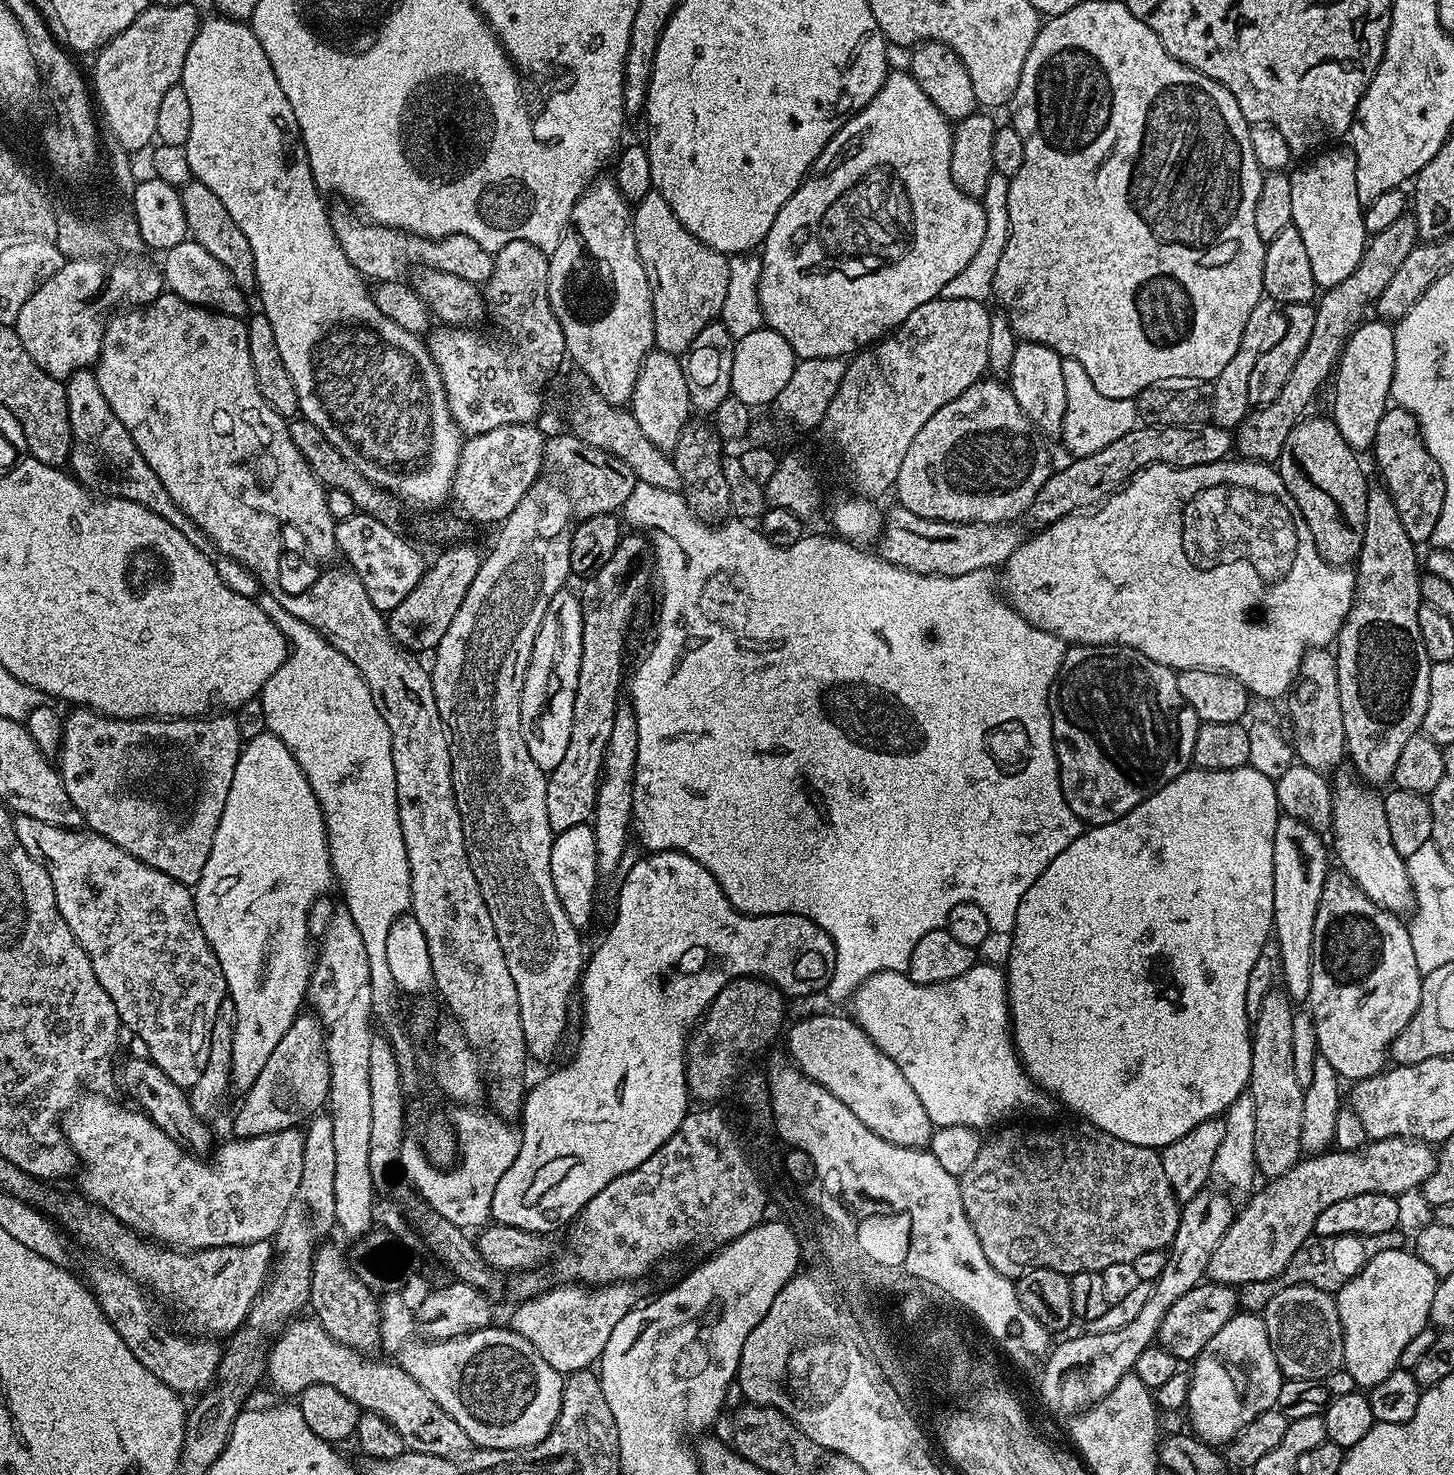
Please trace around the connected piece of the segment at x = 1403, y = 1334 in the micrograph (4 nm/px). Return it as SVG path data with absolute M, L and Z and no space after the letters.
M1395 1248L1368 1257L1364 1269L1335 1293L1338 1318L1344 1331L1343 1371L1348 1372L1350 1378L1354 1378L1357 1389L1370 1390L1378 1386L1378 1382L1390 1378L1390 1374L1400 1368L1402 1350L1406 1350L1410 1338L1414 1338L1414 1334L1418 1334L1423 1328L1429 1327L1437 1283L1434 1270L1430 1270L1426 1262L1419 1260L1415 1251Z

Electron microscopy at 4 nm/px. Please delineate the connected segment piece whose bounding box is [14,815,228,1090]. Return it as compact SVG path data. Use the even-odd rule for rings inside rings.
M21 815L15 817L14 823L18 842L22 842L26 854L35 858L46 870L46 874L50 874L50 882L54 886L54 898L58 902L58 910L62 914L62 918L66 918L66 926L70 926L74 938L78 938L82 950L86 950L86 954L90 958L90 966L94 966L94 974L98 978L102 990L106 990L106 994L110 994L110 1002L114 1002L114 1010L118 1010L121 1025L127 1031L129 1028L148 1047L149 1053L147 1052L147 1055L152 1063L157 1064L166 1074L166 1078L170 1078L182 1089L192 1089L198 1082L198 1078L202 1078L202 1070L206 1070L208 1065L214 1018L218 1014L218 1006L222 1006L228 990L228 983L222 974L222 966L218 962L206 934L202 934L200 929L200 923L196 917L193 889L189 885L162 874L162 870L154 870L150 866L146 866L146 862L134 858L126 850L122 850L114 842L107 840L105 836L99 836L97 832L50 826L46 822L38 822L38 818Z

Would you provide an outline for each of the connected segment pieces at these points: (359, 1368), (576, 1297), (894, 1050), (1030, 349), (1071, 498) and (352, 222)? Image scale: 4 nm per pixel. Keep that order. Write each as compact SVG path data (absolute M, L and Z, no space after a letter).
M315 1318L304 1319L293 1320L281 1332L272 1346L272 1351L268 1354L266 1380L269 1380L284 1395L281 1397L299 1397L300 1392L306 1390L306 1386L315 1384L334 1386L334 1390L346 1394L346 1398L350 1398L357 1408L380 1415L388 1422L401 1435L404 1447L409 1452L460 1458L469 1451L470 1441L466 1430L462 1430L462 1426L458 1426L458 1422L454 1422L454 1418L450 1418L450 1414L446 1414L446 1410L442 1410L442 1406L438 1406L438 1402L434 1402L434 1398L430 1398L430 1394L422 1386L418 1386L418 1382L414 1382L414 1378L410 1378L410 1374L406 1374L394 1362L383 1364L380 1360L372 1360L376 1358L371 1355L354 1350L350 1346L342 1346L342 1342L338 1342L334 1338L330 1338L330 1334L326 1334L324 1327Z
M613 1281L597 1286L575 1282L555 1285L515 1305L508 1326L522 1334L560 1375L587 1371L599 1361L614 1327L625 1314L637 1307L640 1298L636 1287L633 1281Z
M977 962L972 965L970 970L966 970L964 976L954 978L950 982L938 982L937 984L916 984L904 972L879 972L866 978L866 982L857 986L856 991L852 994L850 1007L852 1007L851 1019L859 1024L861 1030L870 1038L870 1042L874 1042L874 1046L878 1046L882 1050L882 1054L886 1054L886 1058L890 1058L890 1062L894 1062L898 1066L898 1070L902 1070L902 1074L906 1074L906 1082L910 1082L910 1086L914 1086L914 1094L918 1094L922 1107L925 1108L926 1114L930 1114L930 1122L936 1128L970 1126L977 1130L985 1130L984 1128L990 1127L995 1120L1004 1120L1007 1116L1014 1115L1015 1112L1028 1112L1031 1108L1037 1108L1044 1116L1051 1114L1052 1104L1054 1105L1053 1097L1043 1091L1040 1085L1034 1083L1032 1077L1024 1071L1024 1065L1020 1063L1020 1056L1012 1042L1012 1015L1008 1012L1008 978L1003 967L995 968L992 964Z
M1025 340L1017 343L1006 383L1012 389L1018 406L1022 406L1026 418L1030 418L1041 436L1056 438L1061 435L1063 415L1066 414L1066 391L1065 379L1062 378L1062 357L1057 352L1038 342Z
M1211 422L1194 428L1144 427L1148 428L1137 426L1130 429L1097 453L1069 459L1065 468L1057 467L1048 480L1042 482L1042 490L1034 494L1034 502L1030 502L1026 513L1027 519L1032 519L1036 526L1053 524L1099 505L1113 492L1119 492L1137 472L1152 464L1169 464L1175 468L1213 464L1225 459L1234 448L1233 433Z
M333 211L331 218L332 229L342 246L342 254L350 258L350 266L354 266L361 276L372 282L400 280L409 275L408 264L416 264L415 266L437 268L446 274L456 274L458 278L466 278L466 282L483 286L494 270L493 253L474 242L474 238L466 238L466 234L454 234L434 241L402 232L399 228L387 228L363 219L355 220L348 212Z

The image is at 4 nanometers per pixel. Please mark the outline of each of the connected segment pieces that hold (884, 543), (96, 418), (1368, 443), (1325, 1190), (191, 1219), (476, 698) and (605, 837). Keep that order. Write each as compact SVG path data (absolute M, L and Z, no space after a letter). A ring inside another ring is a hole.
M893 506L884 516L884 527L878 541L879 555L886 562L923 576L961 576L971 572L999 569L1008 563L1010 554L1018 550L1022 543L1022 535L1012 522L1002 524L959 524L958 522L942 522L930 518L918 518L918 514L910 514L910 510Z
M81 370L74 373L73 376L68 377L64 389L70 414L70 430L72 431L72 453L68 456L71 475L75 476L76 480L85 488L101 497L117 496L130 502L138 502L138 506L146 506L146 510L152 510L154 514L166 518L166 522L170 522L170 526L182 530L182 534L186 534L186 538L195 548L204 548L206 541L202 530L198 530L194 526L194 522L190 522L190 518L186 518L186 514L182 514L182 510L178 510L178 506L174 506L170 494L166 494L166 486L162 486L162 482L158 482L158 474L154 474L154 470L150 470L146 458L142 458L138 446L134 446L134 438L130 438L126 426L122 426L122 422L118 422L118 414L114 414L114 410L110 410L110 402L106 402L105 396L102 395L102 386L98 386L95 371Z
M1368 318L1355 328L1340 351L1340 361L1334 373L1336 397L1332 400L1330 416L1336 421L1338 430L1342 430L1342 438L1346 438L1351 448L1371 449L1376 443L1378 422L1382 422L1384 413L1390 407L1396 361L1395 337L1395 327L1389 321Z
M1391 1136L1385 1140L1377 1140L1369 1143L1366 1147L1358 1152L1341 1152L1339 1150L1329 1150L1313 1155L1311 1158L1302 1158L1291 1168L1285 1176L1278 1176L1267 1181L1268 1184L1244 1209L1237 1211L1232 1217L1232 1225L1226 1230L1226 1234L1222 1234L1222 1242L1217 1244L1214 1254L1210 1254L1210 1262L1208 1263L1207 1279L1214 1284L1226 1284L1229 1286L1239 1286L1249 1284L1250 1282L1266 1282L1270 1278L1274 1278L1278 1274L1282 1274L1286 1270L1286 1266L1294 1258L1294 1254L1298 1254L1298 1250L1302 1245L1308 1243L1310 1237L1316 1231L1316 1223L1318 1222L1318 1214L1322 1214L1322 1210L1326 1210L1330 1206L1334 1206L1334 1202L1342 1202L1342 1198L1358 1198L1358 1194L1386 1194L1397 1198L1403 1197L1403 1192L1412 1192L1424 1185L1426 1180L1430 1178L1430 1174L1434 1174L1438 1156L1434 1151L1433 1145L1424 1143L1423 1140L1413 1140L1403 1136Z
M104 1094L81 1095L62 1120L64 1136L75 1150L79 1164L79 1191L87 1200L114 1214L118 1222L139 1236L177 1250L242 1246L275 1237L290 1202L296 1197L298 1182L302 1182L304 1133L299 1127L229 1139L229 1144L222 1145L215 1153L217 1164L207 1164L207 1159L194 1156L179 1146L144 1148L146 1117L143 1111L119 1108L108 1099L112 1098Z
M537 479L528 492L514 507L514 512L499 525L500 533L496 536L496 545L480 561L478 574L474 574L474 582L458 610L454 614L454 622L450 622L450 630L442 634L442 642L434 650L436 661L430 664L434 698L438 702L438 714L444 727L448 729L448 749L452 759L452 785L454 798L458 806L458 814L462 818L462 834L466 854L470 858L470 870L474 870L474 878L478 878L478 890L482 890L482 898L486 902L486 910L490 910L490 922L494 922L494 934L498 938L498 946L502 946L502 954L506 958L506 970L510 970L510 978L514 978L514 990L518 990L518 1010L522 1018L522 1034L528 1047L529 1057L533 1061L548 1060L560 1048L564 1040L564 1031L568 1028L568 995L577 991L581 975L586 963L586 948L580 945L581 933L566 918L566 910L562 910L562 902L558 902L558 893L554 891L554 878L550 878L550 850L554 833L546 814L546 786L548 776L530 758L530 750L526 750L526 738L522 738L522 721L520 721L520 695L524 689L524 679L528 673L530 654L534 650L534 638L538 634L538 626L546 615L546 606L550 606L550 598L565 587L568 576L573 575L570 566L570 542L574 517L572 503L561 481Z
M621 703L614 714L614 730L610 730L610 742L606 742L604 767L600 774L600 783L596 789L596 808L590 821L596 843L596 861L601 877L608 876L620 864L624 856L624 847L630 840L630 829L634 824L632 814L632 787L638 758L638 734L636 716L631 703Z

